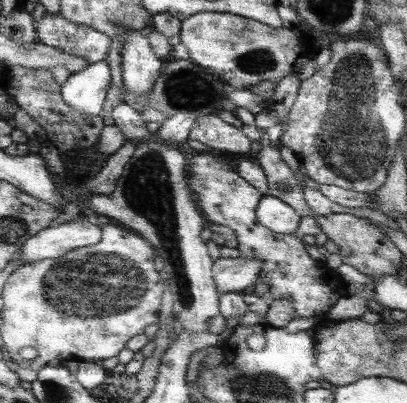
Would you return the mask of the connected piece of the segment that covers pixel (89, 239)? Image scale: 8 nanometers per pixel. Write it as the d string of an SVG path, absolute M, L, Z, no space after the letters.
M79 218L55 223L30 237L19 251L23 264L44 259L57 259L65 253L95 245L102 238L102 226Z

